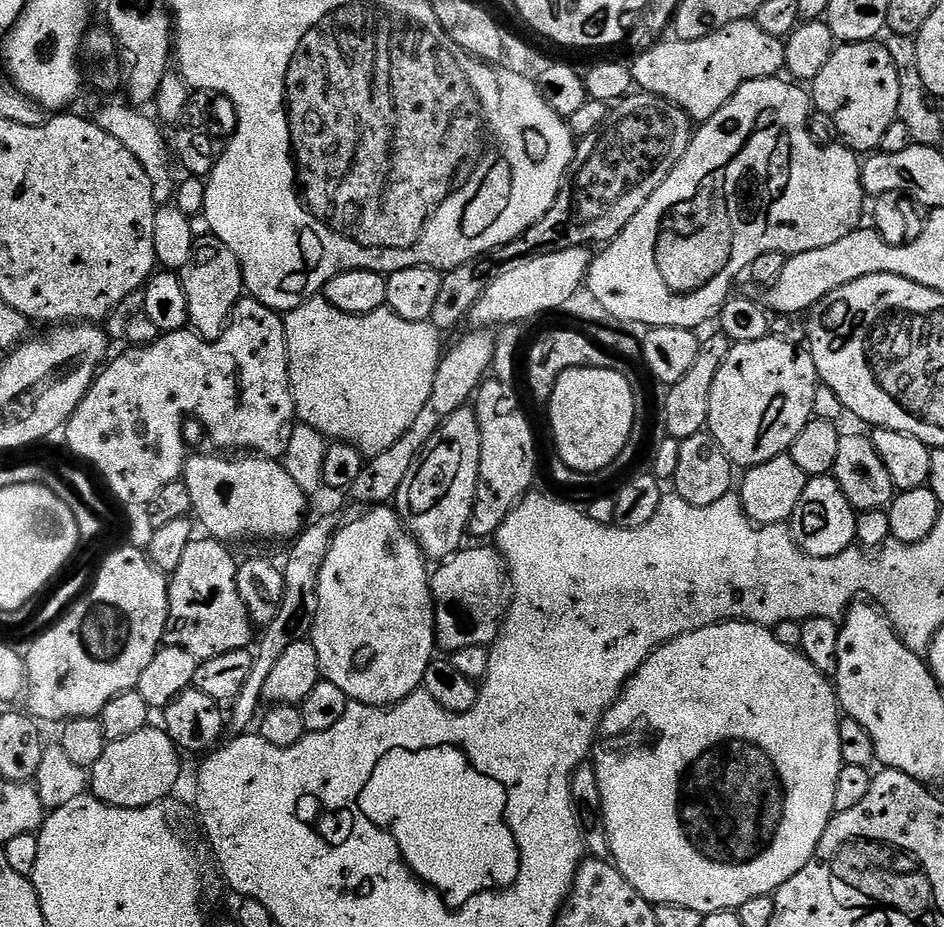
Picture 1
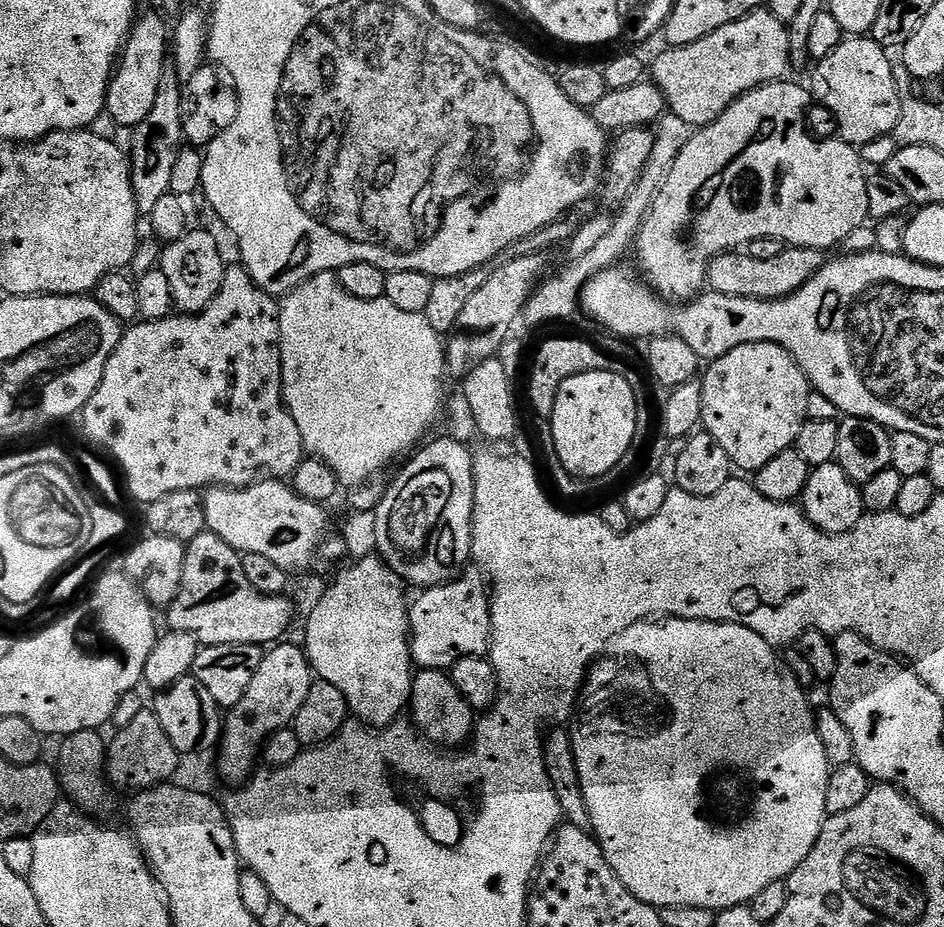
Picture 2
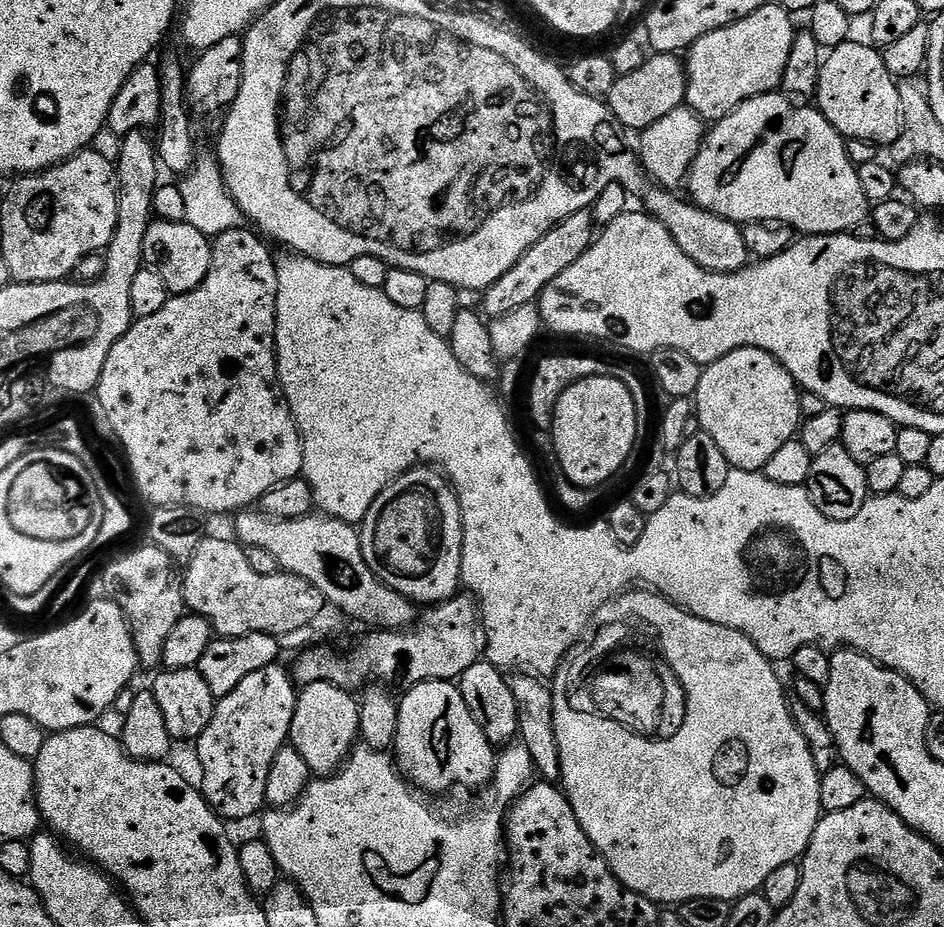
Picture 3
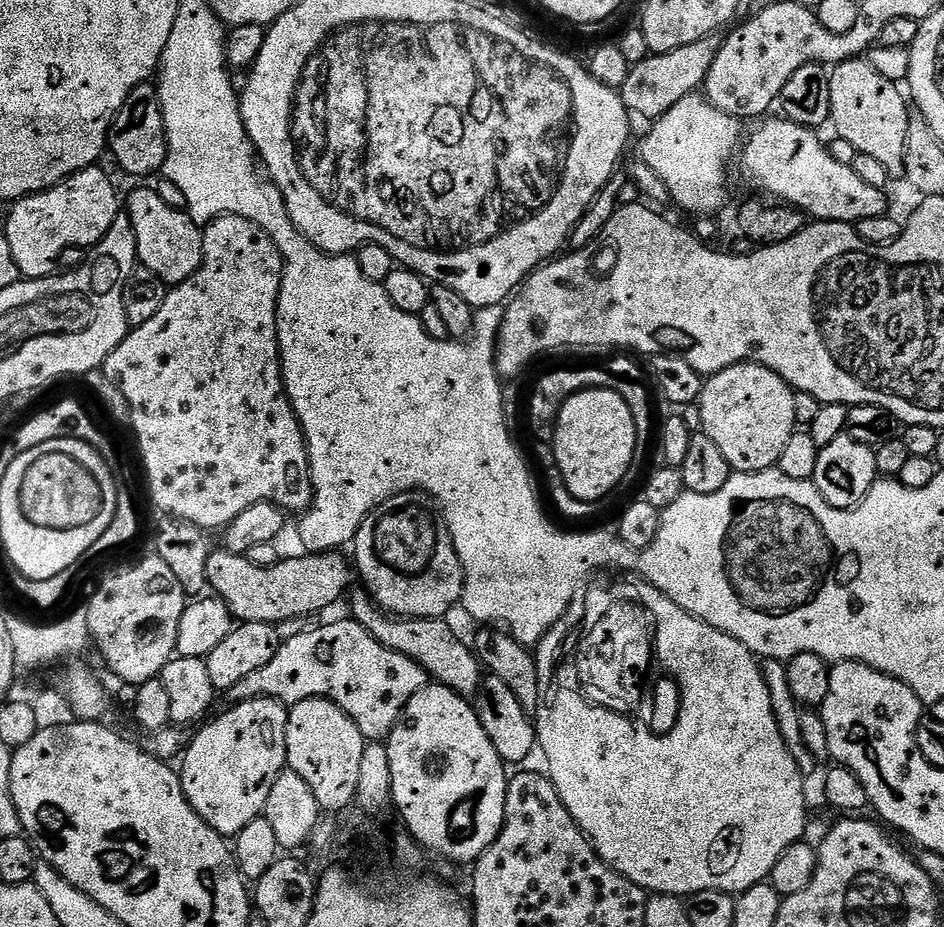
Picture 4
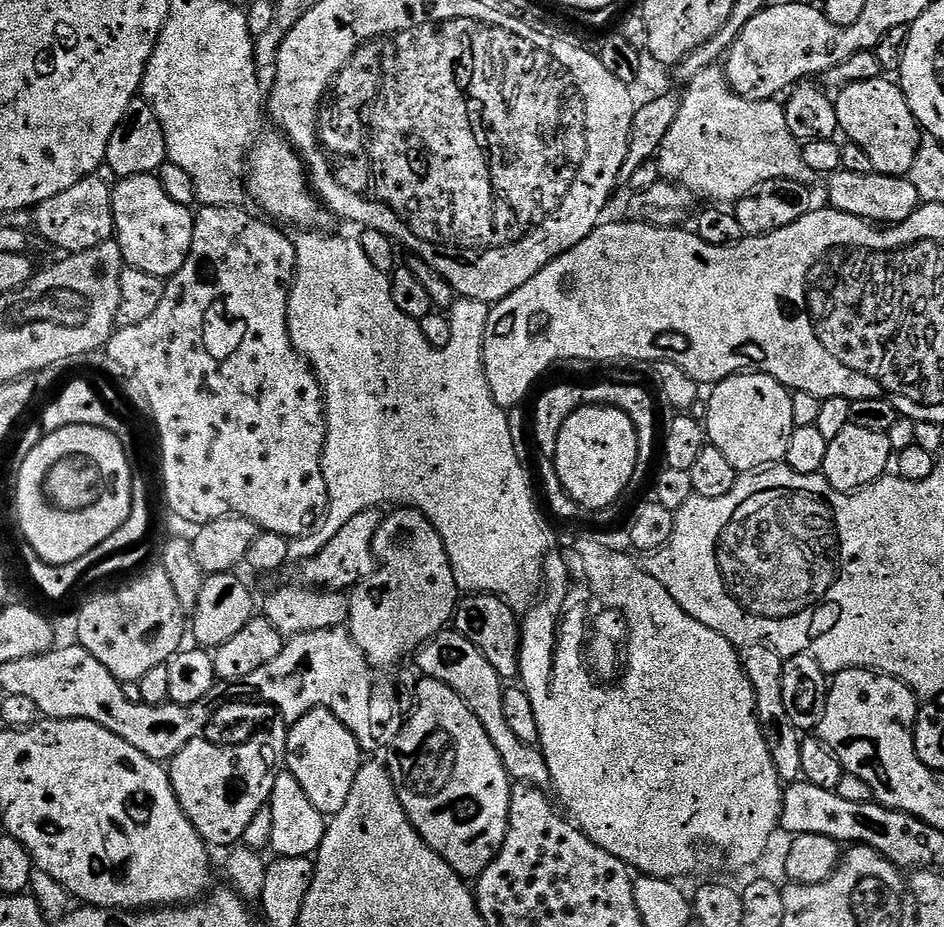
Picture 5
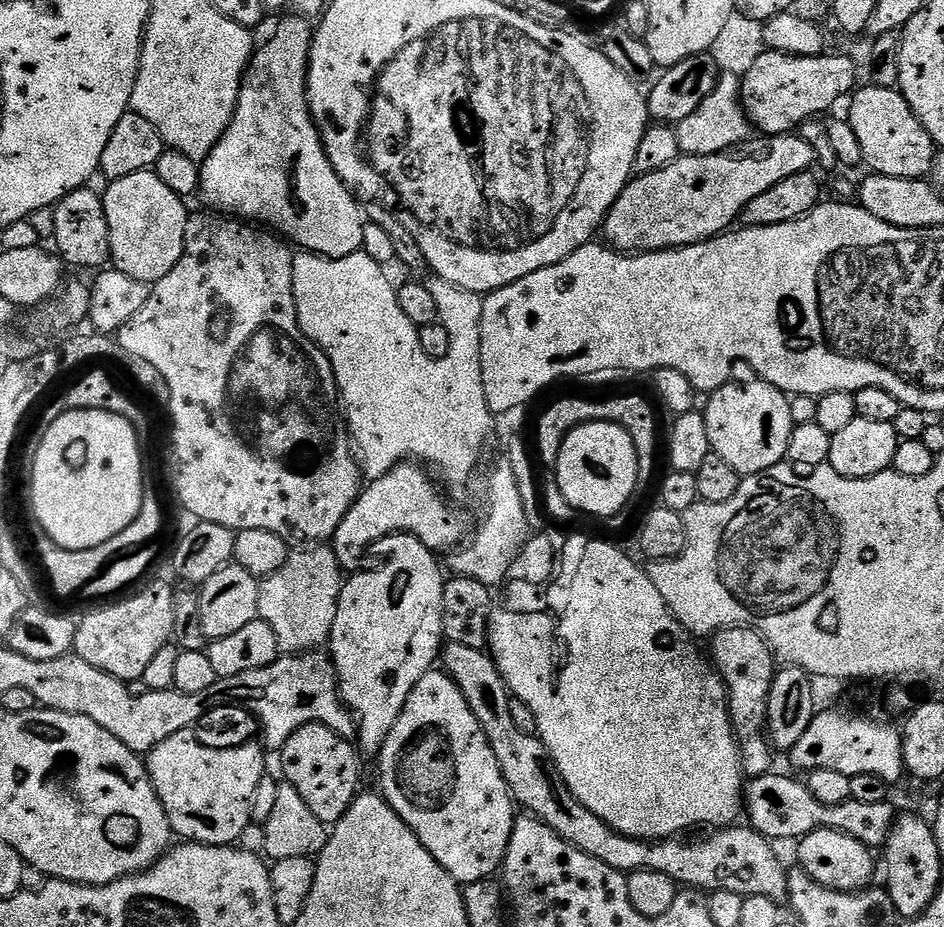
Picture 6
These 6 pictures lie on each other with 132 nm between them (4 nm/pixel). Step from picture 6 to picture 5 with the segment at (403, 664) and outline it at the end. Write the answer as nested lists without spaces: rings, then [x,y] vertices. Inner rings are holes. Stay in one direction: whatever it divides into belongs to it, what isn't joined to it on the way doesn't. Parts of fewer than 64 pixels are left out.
[[[400,506],[389,512],[392,513],[381,519],[372,543],[372,554],[378,567],[351,589],[346,621],[358,650],[369,664],[380,670],[384,670],[387,664],[398,663],[403,656],[411,657],[421,644],[445,631],[453,623],[458,603],[454,570],[438,530],[434,530],[432,523],[416,508]]]

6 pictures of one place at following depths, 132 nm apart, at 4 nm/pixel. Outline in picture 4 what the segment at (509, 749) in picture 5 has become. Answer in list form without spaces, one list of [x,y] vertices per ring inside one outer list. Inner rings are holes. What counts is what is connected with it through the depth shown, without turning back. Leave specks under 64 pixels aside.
[[[359,591],[352,596],[351,619],[358,621],[375,640],[382,642],[382,646],[416,660],[435,683],[443,684],[445,688],[454,690],[459,696],[475,697],[480,690],[482,679],[480,657],[469,645],[467,648],[460,641],[459,634],[447,624],[449,622],[447,619],[393,618],[383,608],[377,606],[367,591]]]

